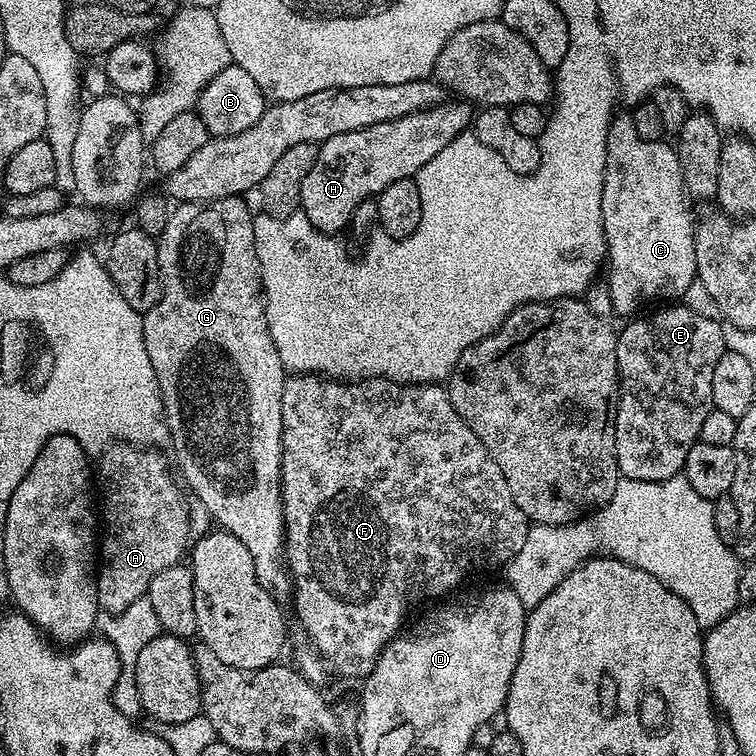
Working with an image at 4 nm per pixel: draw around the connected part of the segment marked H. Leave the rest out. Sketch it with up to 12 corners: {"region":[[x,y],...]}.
{"region":[[464,102],[334,134],[300,207],[340,234],[473,123]]}

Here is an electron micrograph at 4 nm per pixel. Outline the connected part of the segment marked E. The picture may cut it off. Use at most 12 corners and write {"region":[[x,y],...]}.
{"region":[[685,306],[616,337],[620,475],[684,471],[712,411],[719,319]]}

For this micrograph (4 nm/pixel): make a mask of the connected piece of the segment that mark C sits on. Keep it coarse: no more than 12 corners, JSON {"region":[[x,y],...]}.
{"region":[[631,115],[606,138],[612,312],[676,302],[696,224],[671,143]]}

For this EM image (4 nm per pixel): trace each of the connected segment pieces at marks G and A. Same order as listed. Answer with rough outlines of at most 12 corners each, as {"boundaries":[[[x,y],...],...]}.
{"boundaries":[[[172,208],[144,345],[187,491],[284,558],[254,212]],[[151,447],[99,456],[96,593],[115,614],[185,555],[189,505]]]}

